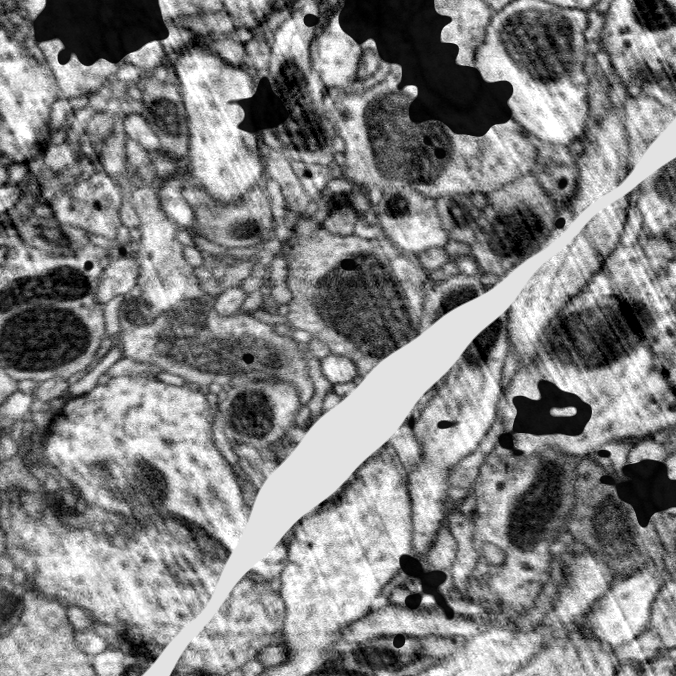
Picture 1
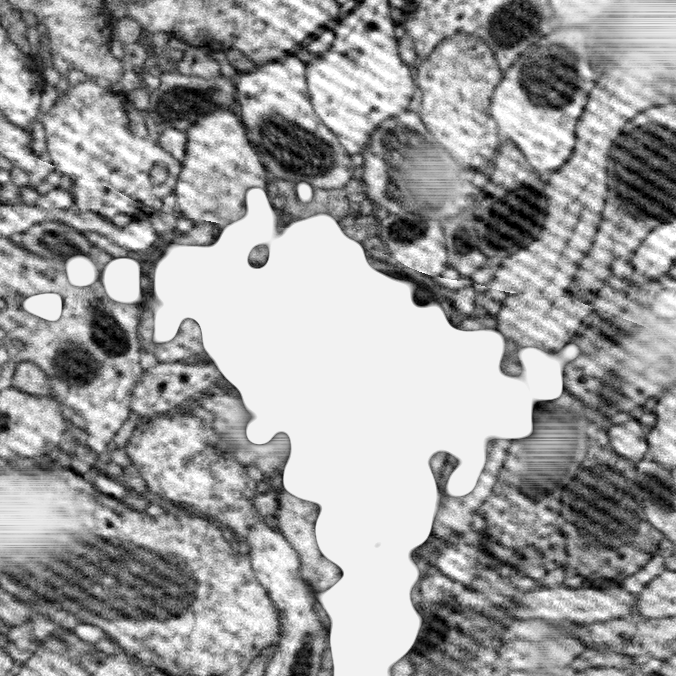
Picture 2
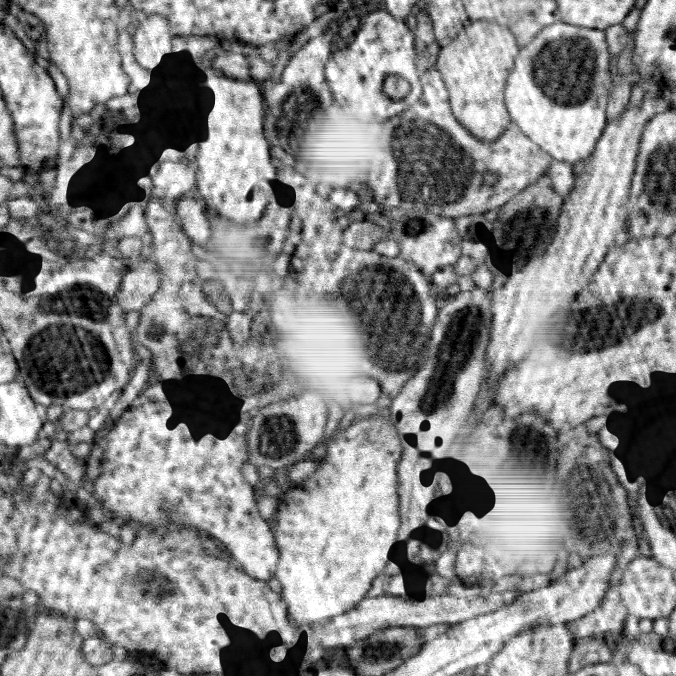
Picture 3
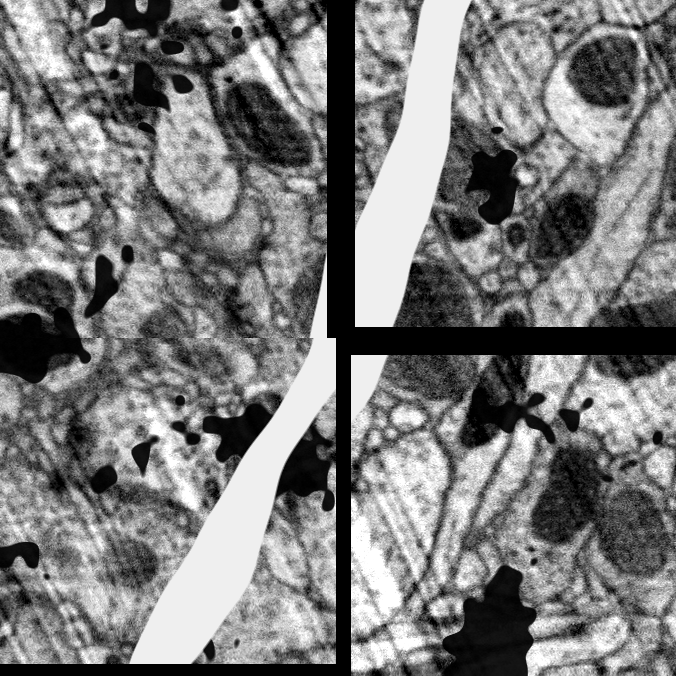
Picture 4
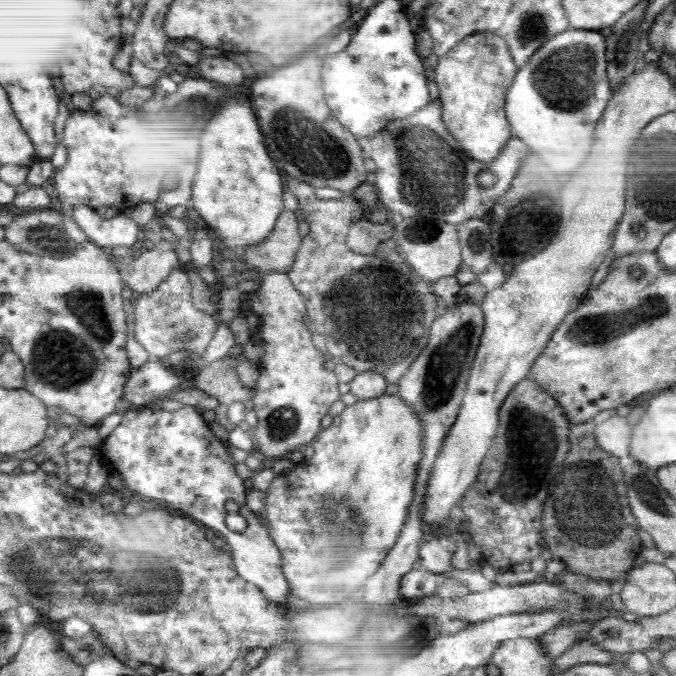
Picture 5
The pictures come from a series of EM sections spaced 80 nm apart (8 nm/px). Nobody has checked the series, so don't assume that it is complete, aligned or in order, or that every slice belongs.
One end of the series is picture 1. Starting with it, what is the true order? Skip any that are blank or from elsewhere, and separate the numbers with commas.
1, 3, 4, 5, 2

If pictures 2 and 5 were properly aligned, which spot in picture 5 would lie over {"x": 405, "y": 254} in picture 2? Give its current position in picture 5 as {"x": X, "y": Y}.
{"x": 421, "y": 258}

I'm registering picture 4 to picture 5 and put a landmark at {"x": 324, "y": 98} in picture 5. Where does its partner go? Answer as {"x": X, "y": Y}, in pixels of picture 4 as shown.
{"x": 282, "y": 85}

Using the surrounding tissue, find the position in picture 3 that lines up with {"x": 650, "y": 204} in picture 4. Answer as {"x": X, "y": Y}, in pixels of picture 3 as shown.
{"x": 616, "y": 209}

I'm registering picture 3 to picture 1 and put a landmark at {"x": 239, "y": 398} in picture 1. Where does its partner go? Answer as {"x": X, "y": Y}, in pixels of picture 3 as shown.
{"x": 268, "y": 425}

